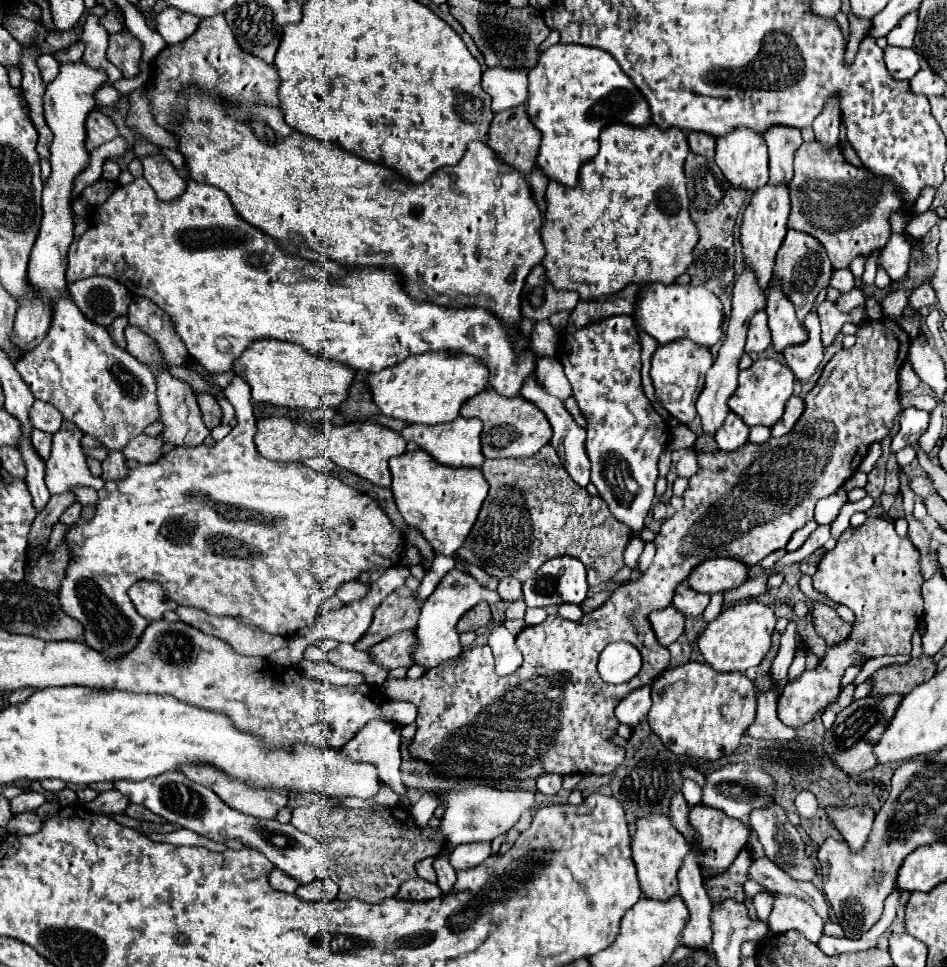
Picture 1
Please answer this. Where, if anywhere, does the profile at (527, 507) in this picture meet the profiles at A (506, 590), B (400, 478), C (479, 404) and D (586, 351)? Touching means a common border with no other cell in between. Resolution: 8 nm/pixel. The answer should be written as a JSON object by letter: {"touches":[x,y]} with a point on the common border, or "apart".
{"A":{"touches":[512,576]},"B":{"touches":[479,511]},"C":{"touches":[518,457]},"D":{"touches":[614,514]}}

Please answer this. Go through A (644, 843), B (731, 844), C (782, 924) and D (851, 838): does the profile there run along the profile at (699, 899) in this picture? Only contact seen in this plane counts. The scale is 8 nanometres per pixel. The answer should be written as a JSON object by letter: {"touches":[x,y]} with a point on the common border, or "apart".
{"A":{"touches":[678,871]},"B":{"touches":[700,868]},"C":"apart","D":"apart"}

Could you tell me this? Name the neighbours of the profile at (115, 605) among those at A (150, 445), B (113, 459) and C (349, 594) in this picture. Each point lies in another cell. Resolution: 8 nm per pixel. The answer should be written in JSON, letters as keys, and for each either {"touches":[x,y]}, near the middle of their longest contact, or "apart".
{"A":{"touches":[150,462]},"B":{"touches":[118,479]},"C":{"touches":[343,582]}}

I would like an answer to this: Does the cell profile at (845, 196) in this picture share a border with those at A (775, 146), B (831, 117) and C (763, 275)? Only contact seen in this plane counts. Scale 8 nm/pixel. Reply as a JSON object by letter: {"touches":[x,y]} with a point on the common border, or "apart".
{"A":{"touches":[792,164]},"B":{"touches":[824,146]},"C":{"touches":[790,206]}}

